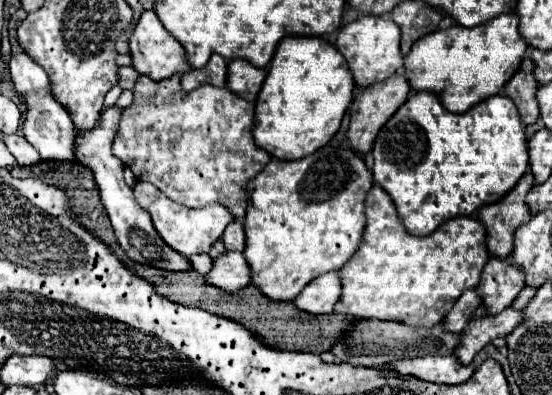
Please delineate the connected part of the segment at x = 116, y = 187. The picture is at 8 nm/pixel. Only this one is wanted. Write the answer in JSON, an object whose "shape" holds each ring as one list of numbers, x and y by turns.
{"shape":[[113,106,103,112,103,126,93,128,91,134,81,134,81,132,75,134,77,136,75,158,93,172,95,182,101,192,101,200,111,218,111,226,115,230,117,242,133,262,149,264,153,268,163,268,163,270,175,270,175,272,189,270,191,264,161,240,161,236,155,232,155,228,151,224,151,216,143,208,137,206,135,198,133,198,133,190,123,182,123,162,111,154,111,144,113,144,115,132,117,132,119,118,121,118,121,110,117,110]]}

